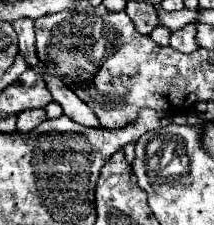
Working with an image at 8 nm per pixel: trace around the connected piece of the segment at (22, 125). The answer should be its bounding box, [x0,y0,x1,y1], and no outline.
[17,109,45,133]

